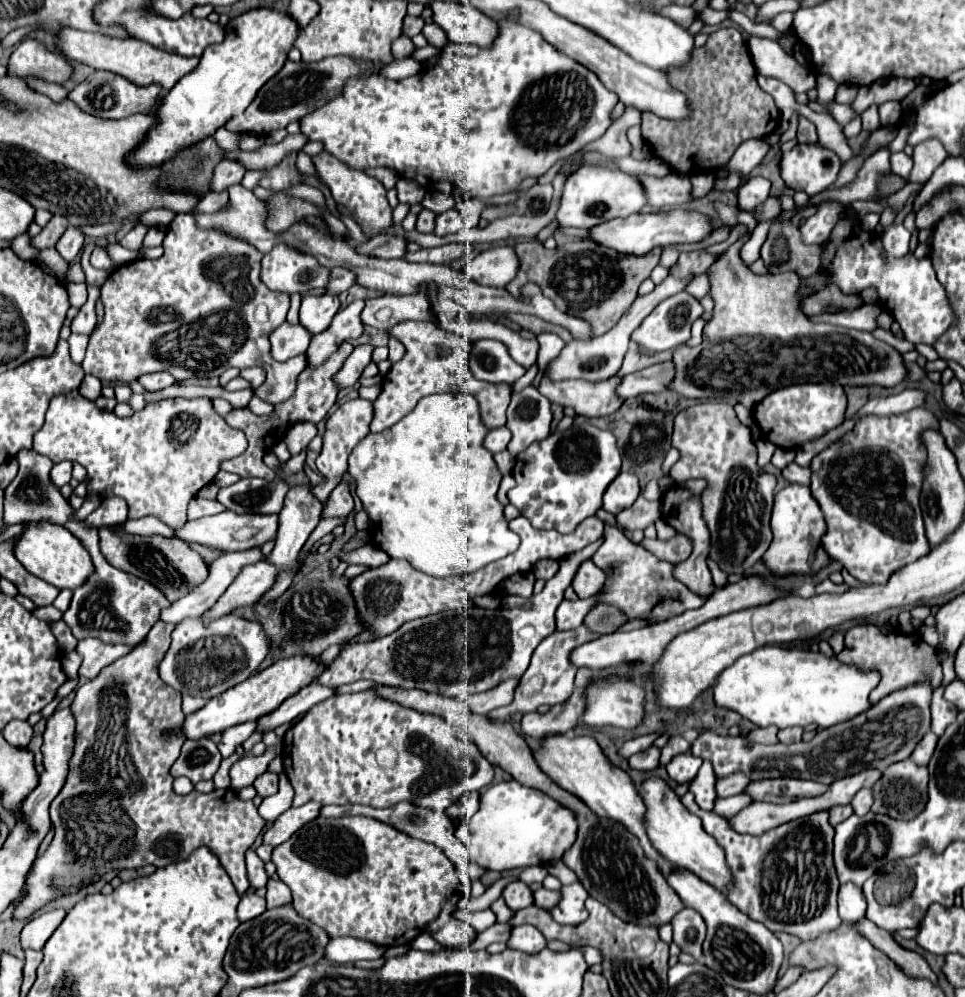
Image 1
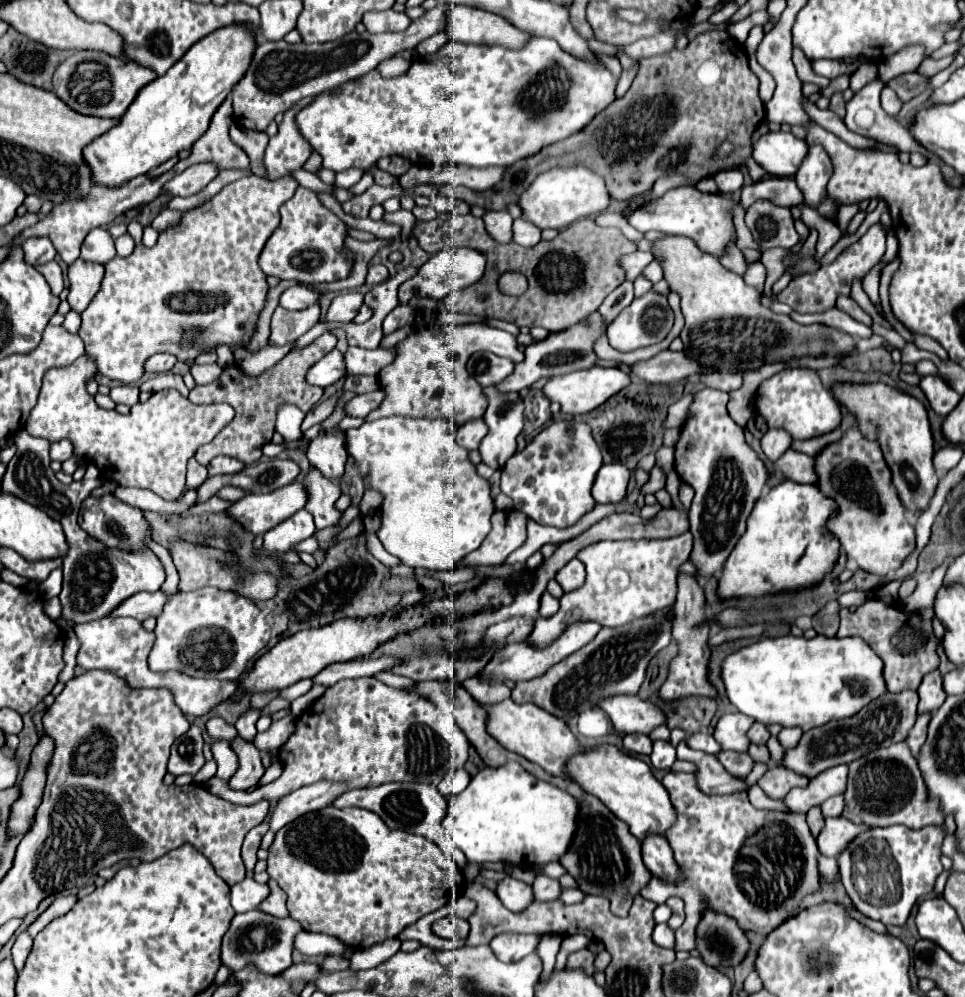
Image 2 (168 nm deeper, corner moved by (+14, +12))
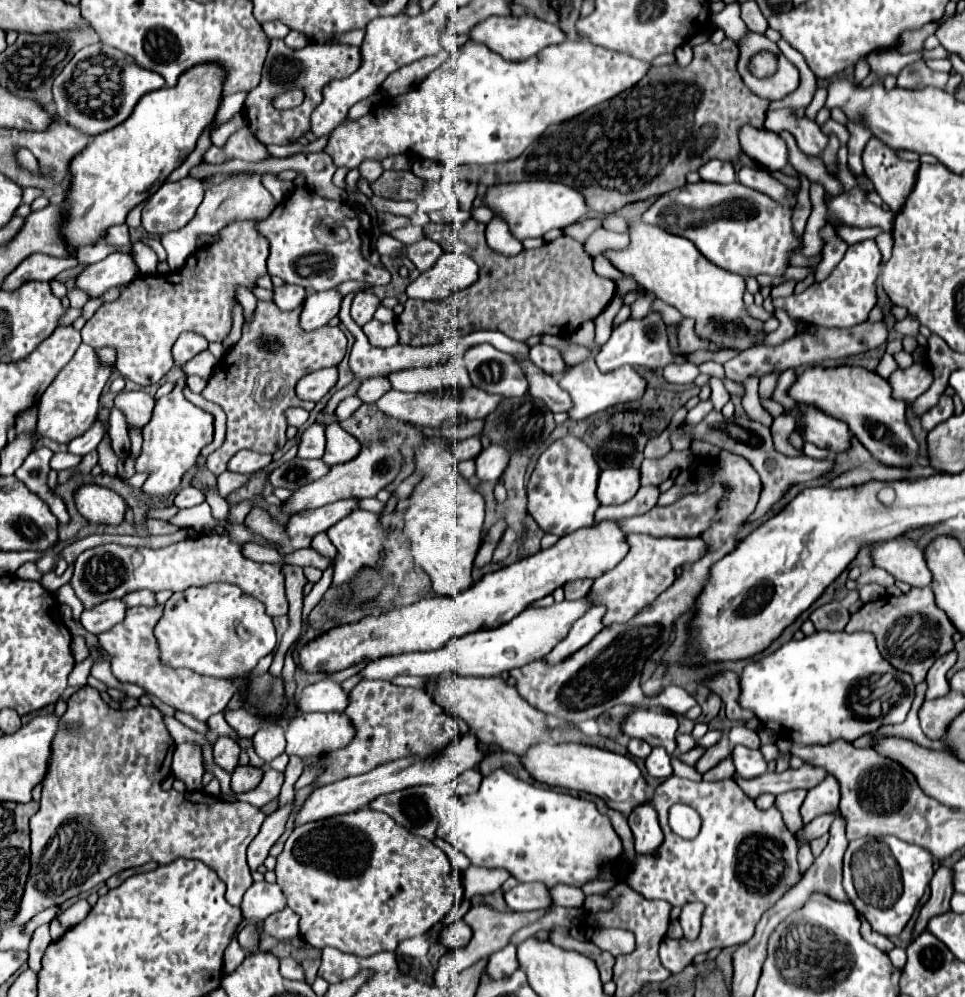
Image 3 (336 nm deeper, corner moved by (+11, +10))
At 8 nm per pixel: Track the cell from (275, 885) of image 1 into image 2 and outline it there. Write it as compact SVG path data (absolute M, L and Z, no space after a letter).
M268 880L268 886L270 886L268 900L264 900L264 904L260 904L260 910L266 912L266 914L272 914L272 916L280 916L280 918L288 916L284 890L282 890L274 880Z

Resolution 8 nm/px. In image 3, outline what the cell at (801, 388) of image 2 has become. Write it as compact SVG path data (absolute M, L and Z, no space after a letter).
M801 406L801 412L791 412L797 424L805 424L805 442L829 450L831 454L847 452L851 448L851 432L847 424L835 420L813 406Z

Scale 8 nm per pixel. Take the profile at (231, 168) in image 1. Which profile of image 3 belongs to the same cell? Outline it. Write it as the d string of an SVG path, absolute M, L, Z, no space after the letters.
M187 176L179 182L165 182L145 204L141 212L141 226L151 236L169 234L173 230L187 226L201 202L201 180Z

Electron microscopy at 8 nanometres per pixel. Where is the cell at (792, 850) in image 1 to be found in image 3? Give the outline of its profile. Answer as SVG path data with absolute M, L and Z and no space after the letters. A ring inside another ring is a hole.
M671 776L661 786L657 786L651 802L659 814L661 830L665 836L663 846L659 846L655 854L639 854L639 858L635 858L635 866L627 870L625 882L649 900L667 900L673 906L683 906L687 902L705 904L703 926L697 940L687 942L685 938L681 940L665 938L663 946L659 946L659 960L663 962L663 966L667 966L667 970L671 970L673 974L679 974L697 954L709 952L713 948L737 946L753 936L755 926L761 920L763 912L769 910L789 888L793 888L799 882L797 840L783 824L783 818L775 804L769 810L759 810L753 804L753 800L747 798L731 778L721 782L705 782L705 780L691 782L687 778ZM677 802L687 804L701 814L703 826L695 840L683 840L681 836L673 834L667 824L667 812Z

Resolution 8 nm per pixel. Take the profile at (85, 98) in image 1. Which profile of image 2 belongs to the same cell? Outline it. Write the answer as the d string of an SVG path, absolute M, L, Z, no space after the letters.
M86 50L86 52L76 52L58 66L58 70L54 72L54 92L76 112L118 120L132 104L138 90L144 88L154 78L156 72L152 68L134 62L122 62L104 52Z

